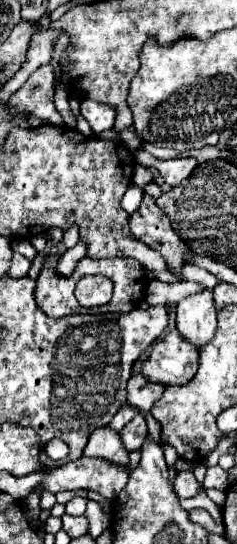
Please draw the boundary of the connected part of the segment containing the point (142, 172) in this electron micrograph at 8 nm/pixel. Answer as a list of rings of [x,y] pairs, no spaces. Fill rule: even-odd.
[[[136,164],[133,174],[133,184],[143,188],[146,184],[154,182],[154,177],[145,167]]]

